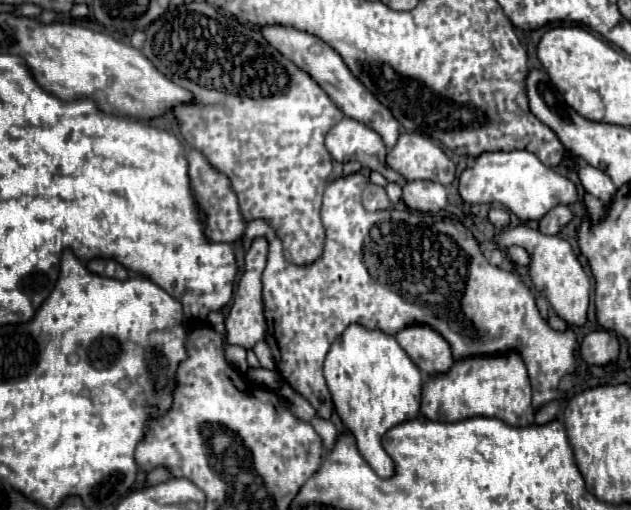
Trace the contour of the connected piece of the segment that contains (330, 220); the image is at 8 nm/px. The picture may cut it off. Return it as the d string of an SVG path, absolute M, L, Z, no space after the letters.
M351 174L333 180L325 188L321 208L321 220L327 232L325 250L323 258L319 258L319 262L311 264L309 268L291 266L285 262L281 254L279 236L271 232L271 226L265 220L251 220L245 228L245 248L251 244L251 238L257 236L265 236L271 242L267 266L263 272L263 304L267 320L265 340L273 352L277 370L283 376L283 380L289 380L289 386L297 390L315 408L319 418L329 420L335 406L323 376L323 362L331 350L331 344L345 332L345 328L351 324L359 324L367 330L381 330L385 334L395 336L407 326L423 324L433 328L447 340L457 362L461 358L471 356L499 356L511 352L521 354L529 372L535 410L549 402L565 400L565 392L559 390L559 382L563 376L577 374L575 332L571 328L567 328L565 332L553 330L539 314L535 306L535 296L523 284L523 280L509 270L493 266L483 256L475 236L459 222L409 210L367 212L361 204L361 192L365 184L367 178L363 174Z

